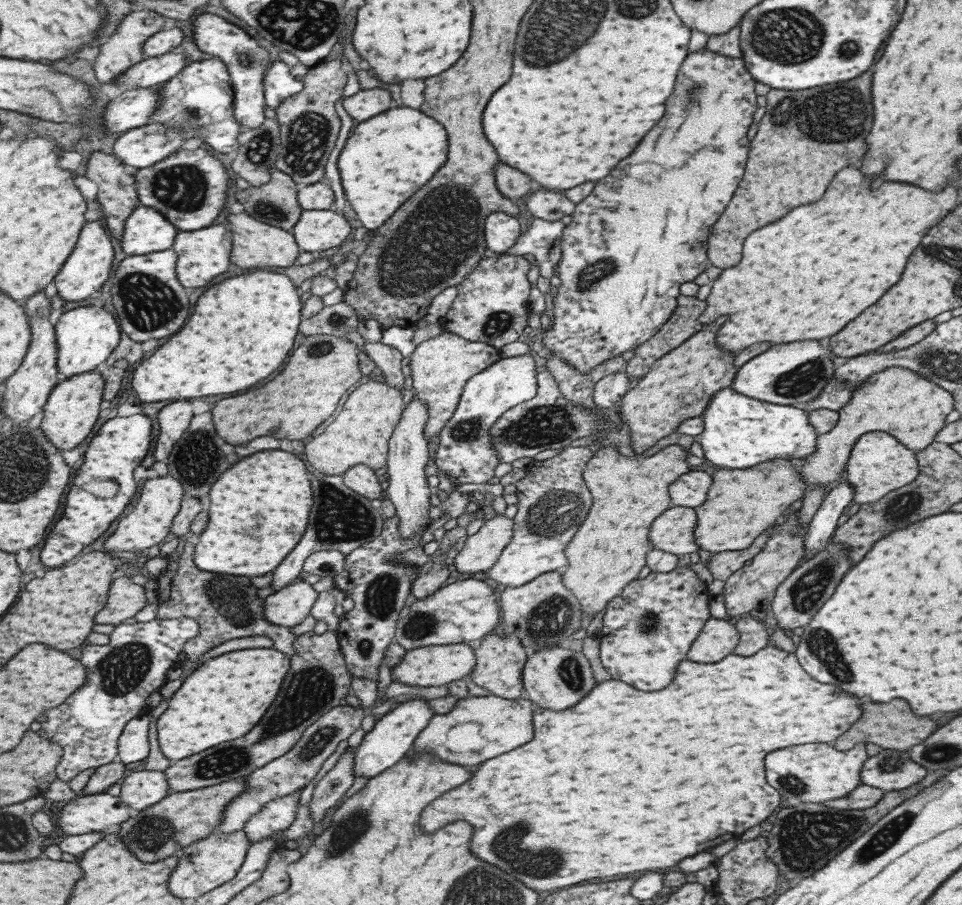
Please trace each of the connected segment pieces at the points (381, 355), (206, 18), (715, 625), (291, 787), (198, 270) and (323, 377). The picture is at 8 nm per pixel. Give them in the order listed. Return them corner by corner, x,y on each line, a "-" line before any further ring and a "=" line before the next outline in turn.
381,341
364,343
363,348
377,372
385,378
384,382
402,392
404,377
401,374
401,359
404,356
396,348
381,344
=
201,13
192,22
192,40
202,52
212,54
220,58
228,65
228,71
232,75
232,85
236,91
236,116
244,128
259,128
265,124
265,108
268,107
265,95
264,76
267,75
271,60
269,52
259,46
255,38
251,38
243,28
232,24
210,13
=
710,617
704,622
703,628
691,644
687,660
703,664
717,662
723,656
733,653
738,641
739,633
734,624
=
337,705
328,715
324,715
319,721
311,725
304,732
300,742
286,755
253,771
253,774
247,777
247,790
233,800
231,804
228,804
224,812
224,819
216,832
227,834
243,831
247,827
248,820
261,809
264,809
272,800
283,799
284,796
292,795
300,791
301,788
305,788
319,774
319,770
323,768
325,760
335,750
335,746
341,740
345,740
352,732
355,732
357,728
360,728
359,724
361,724
366,713
367,710
361,710
361,708
=
213,225
197,231
181,231
173,246
179,256
176,269
181,284
187,288
201,288
211,284
217,276
225,274
231,266
234,244
232,230
225,230
223,225
=
310,336
301,348
293,352
287,370
283,370
275,380
267,382
259,390
225,398
217,404
217,408
213,408
219,436
223,436
229,444
247,444
247,440
257,436
289,440
309,438
319,424
327,418
333,420
333,416
341,412
341,400
345,400
345,394
353,392
354,388
361,386
361,380
365,380
365,372
361,372
361,354
361,348
355,347
346,338

